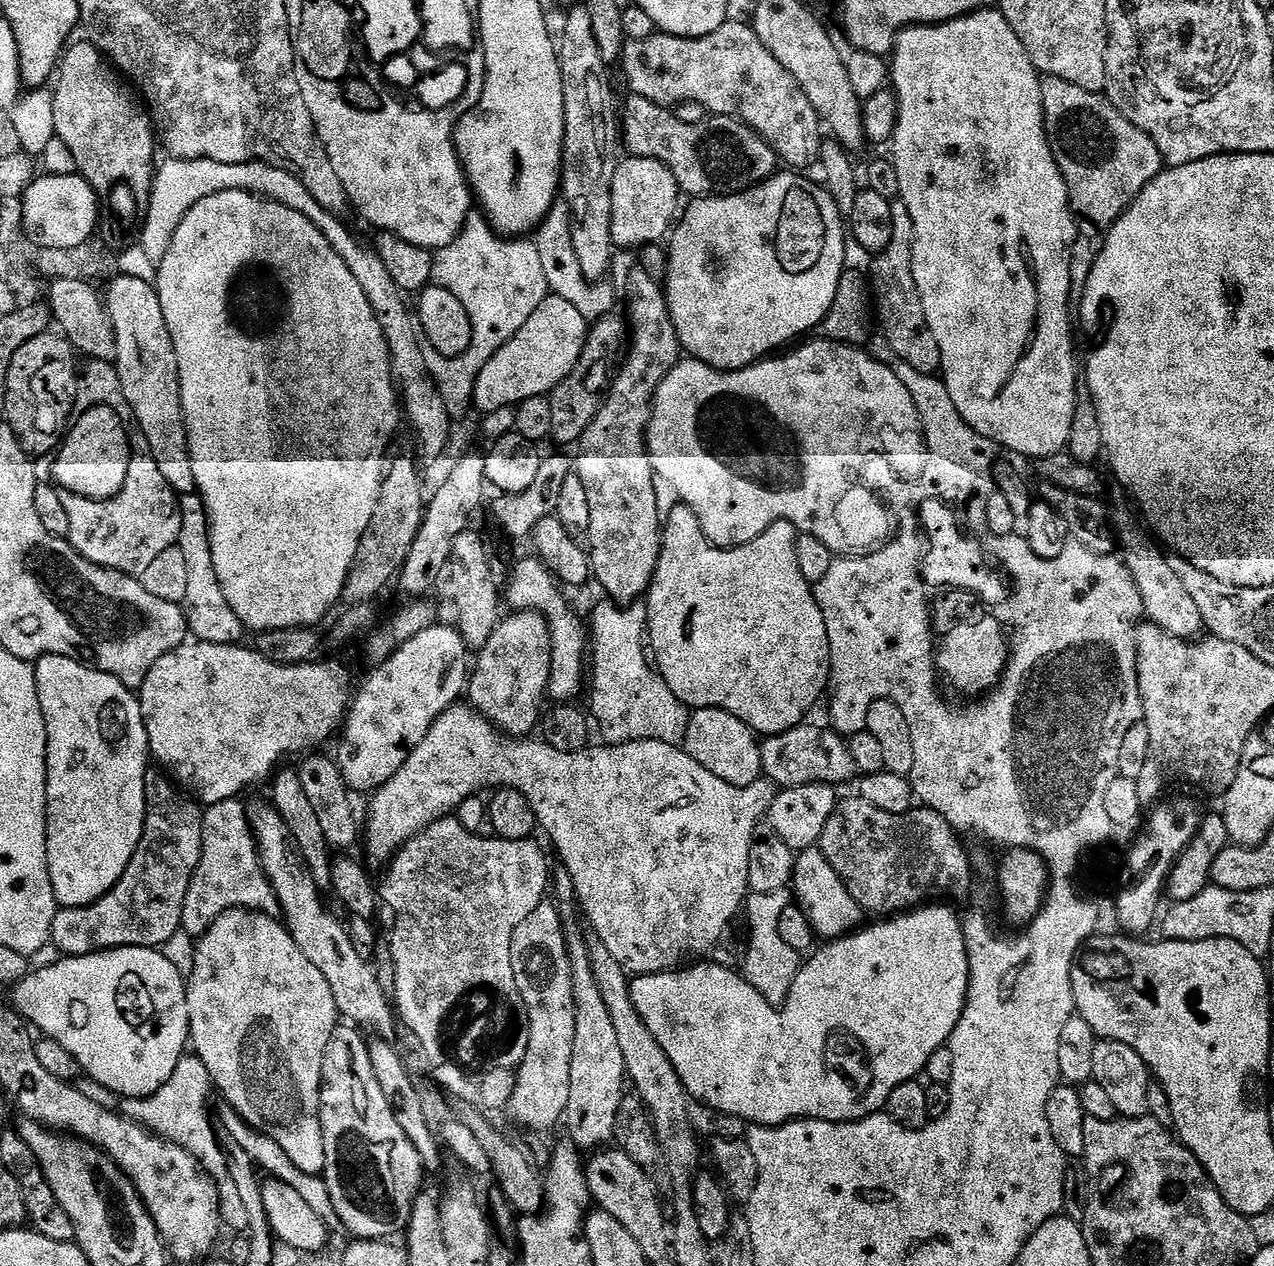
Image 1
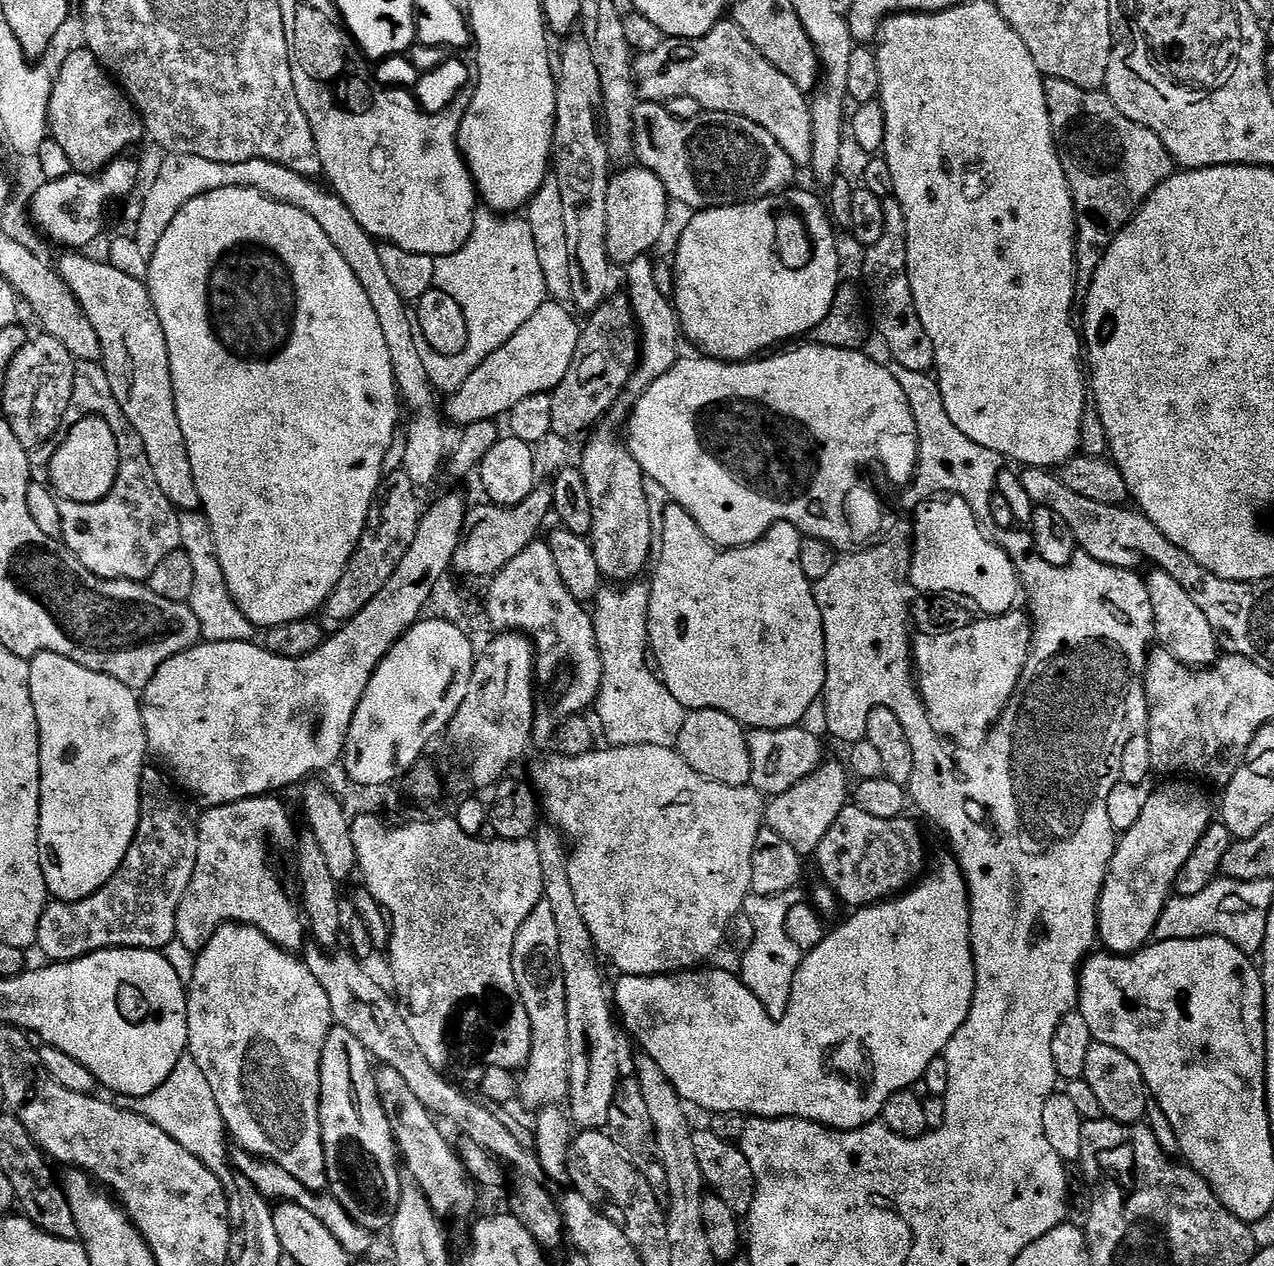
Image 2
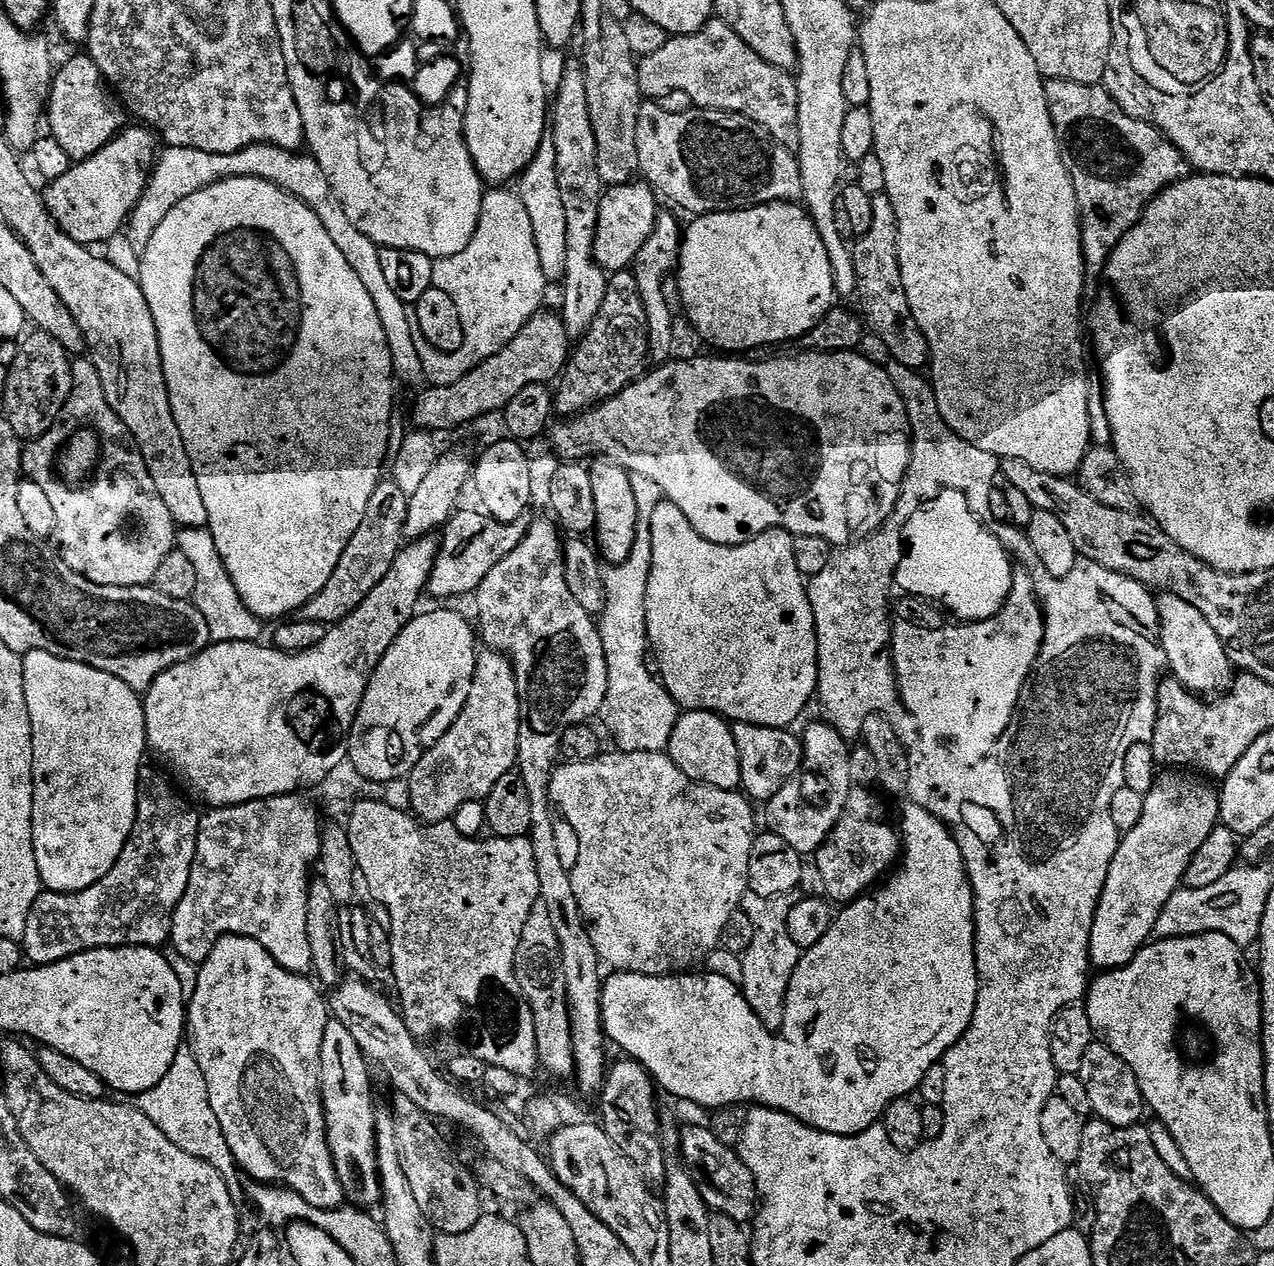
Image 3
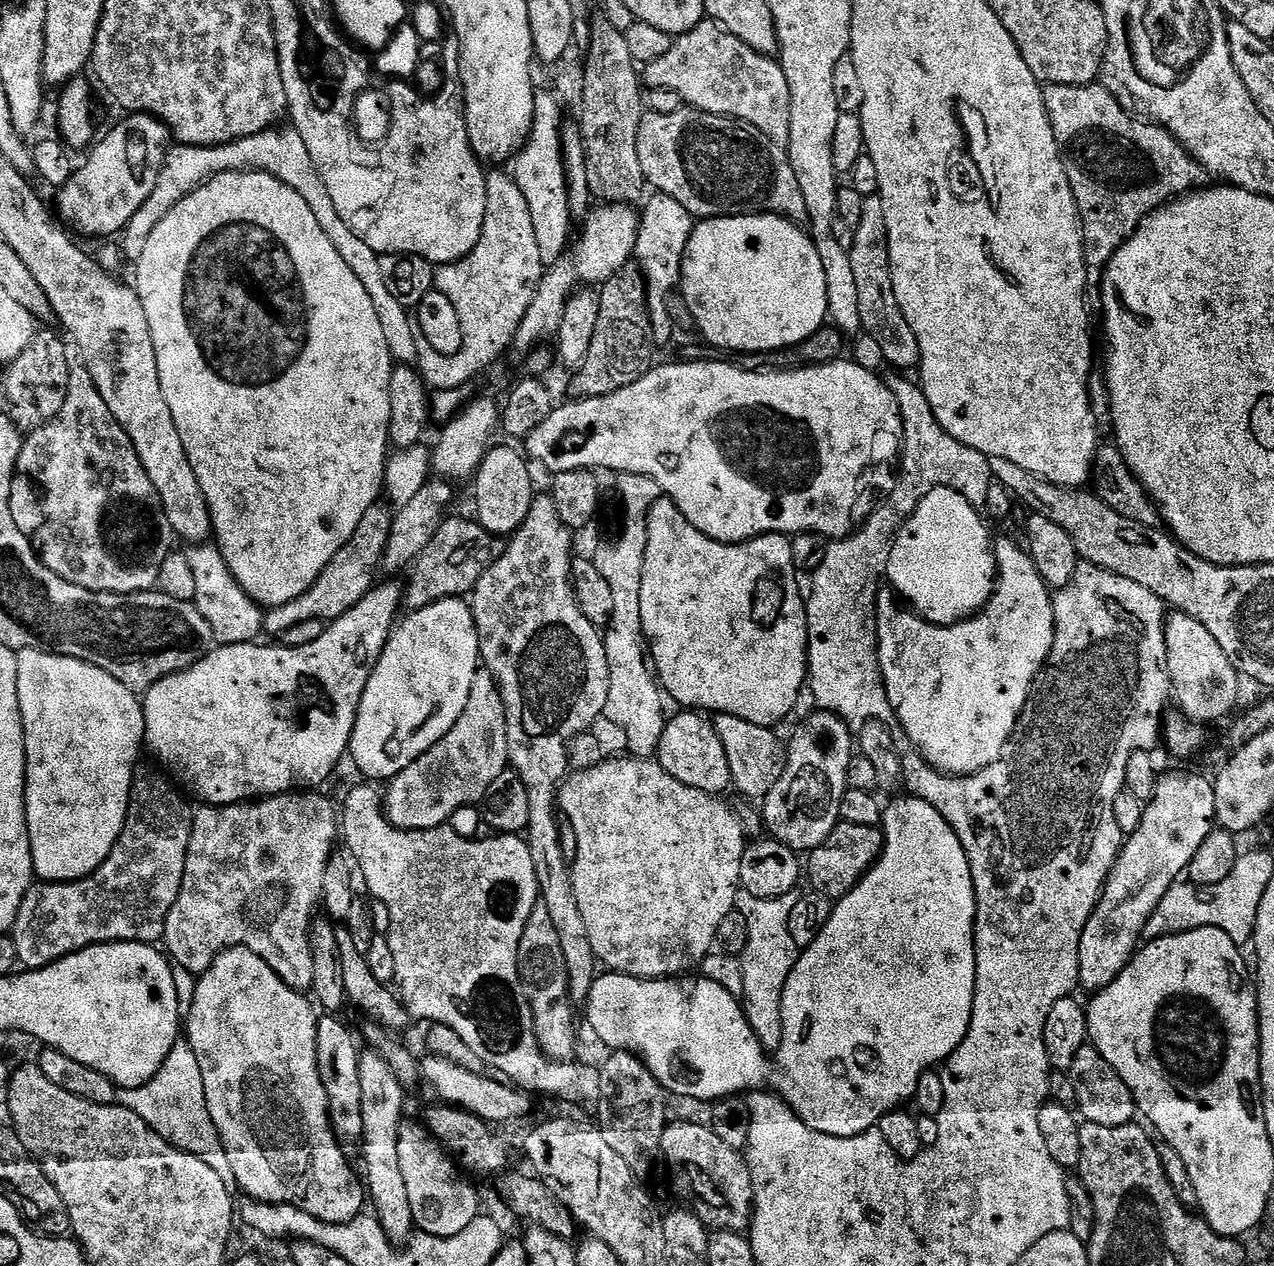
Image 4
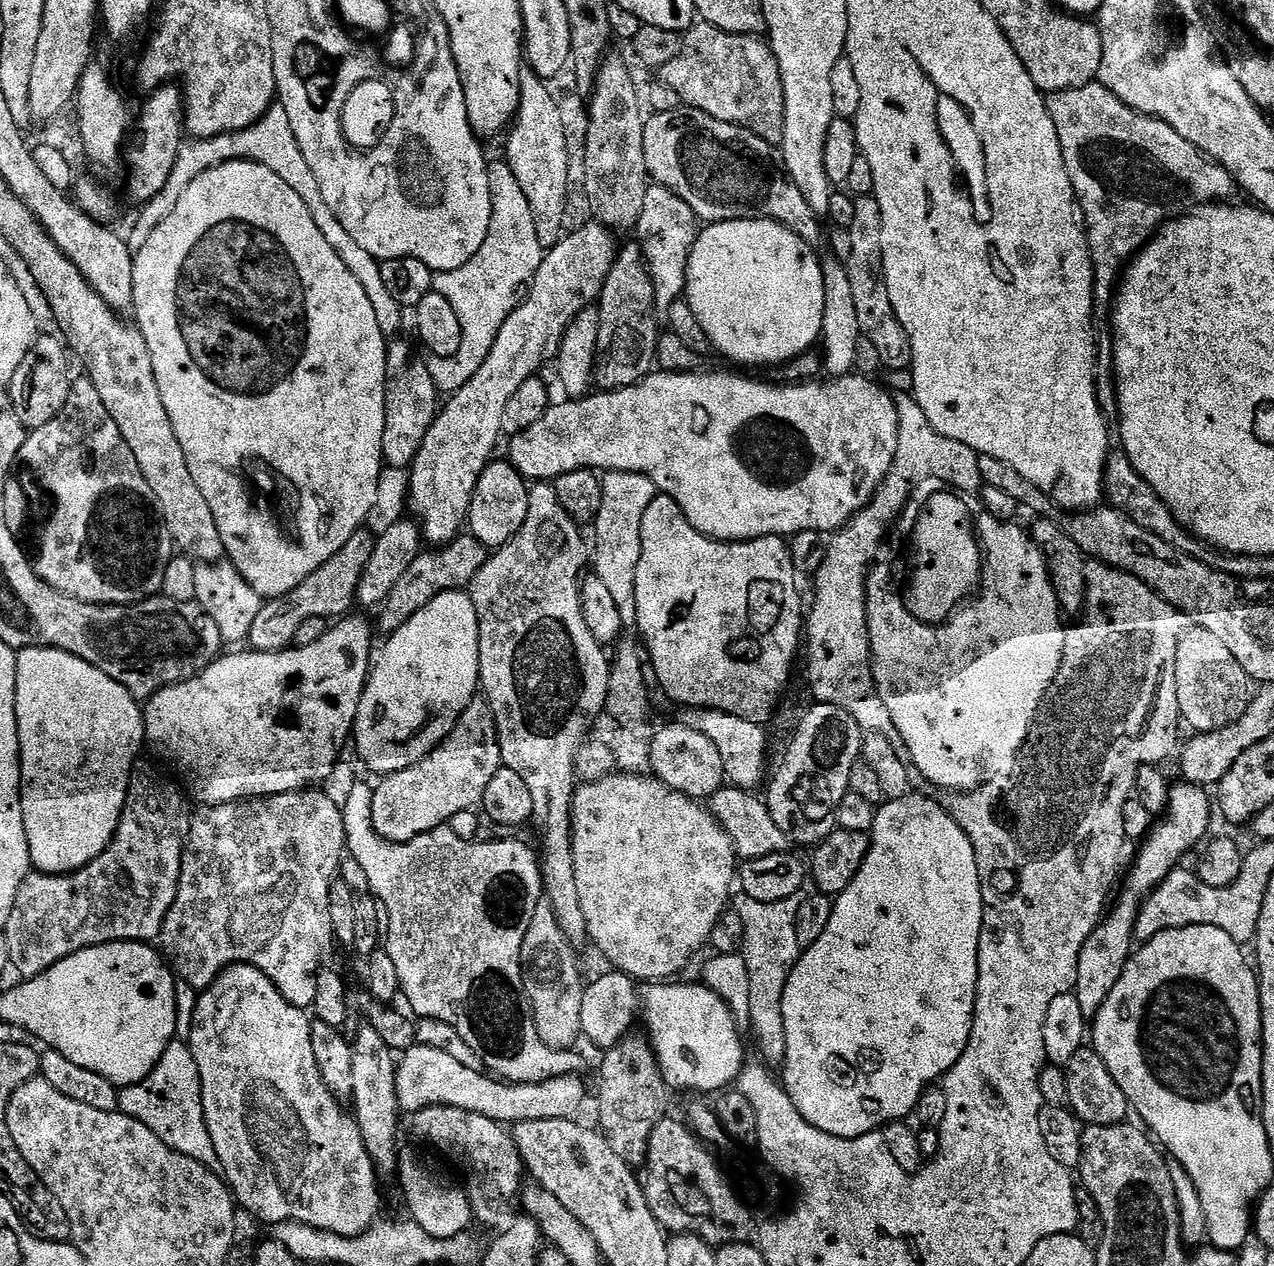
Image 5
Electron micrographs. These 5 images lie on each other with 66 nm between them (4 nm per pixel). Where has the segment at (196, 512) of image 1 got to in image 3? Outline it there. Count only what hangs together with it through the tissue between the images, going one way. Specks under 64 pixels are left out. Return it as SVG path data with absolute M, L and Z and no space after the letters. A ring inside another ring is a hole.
M183 528L177 531L177 551L186 554L197 571L197 585L192 602L210 627L213 643L250 641L257 643L262 637L263 623L242 602L242 598L222 562L214 536L207 528Z

